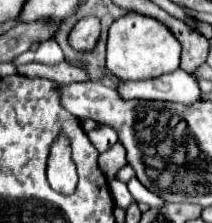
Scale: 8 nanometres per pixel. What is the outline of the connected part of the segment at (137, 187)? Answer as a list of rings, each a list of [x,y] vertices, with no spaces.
[[[131,178],[127,182],[127,186],[129,186],[129,192],[133,194],[135,202],[143,202],[143,204],[149,204],[149,206],[163,206],[163,200],[157,198],[157,194],[149,192],[137,178]]]

